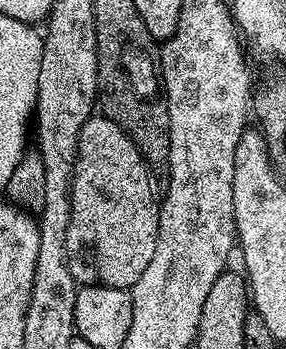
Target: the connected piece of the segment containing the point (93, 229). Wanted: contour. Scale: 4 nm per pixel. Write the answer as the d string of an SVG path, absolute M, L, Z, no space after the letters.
M95 113L80 131L78 155L75 158L74 178L71 181L71 220L68 227L69 269L79 285L116 287L127 291L153 261L159 232L159 204L151 188L149 164L135 147L135 142L102 113Z

